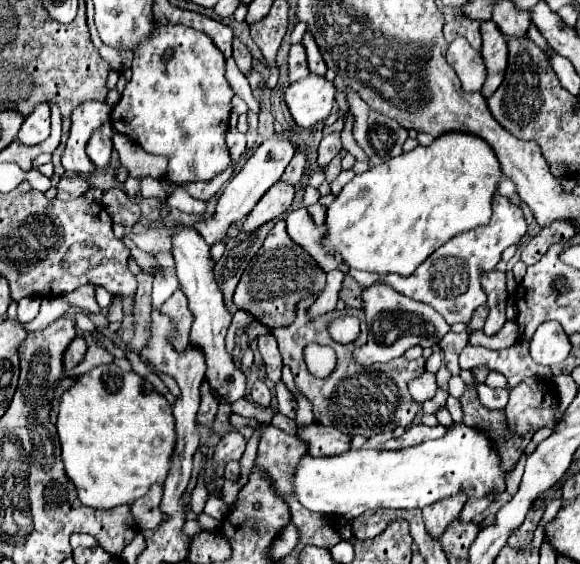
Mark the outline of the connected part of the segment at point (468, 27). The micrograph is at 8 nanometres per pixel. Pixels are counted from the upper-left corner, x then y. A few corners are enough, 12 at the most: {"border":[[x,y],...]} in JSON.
{"border":[[468,18],[444,24],[446,42],[464,36],[476,50],[482,46],[480,24]]}

